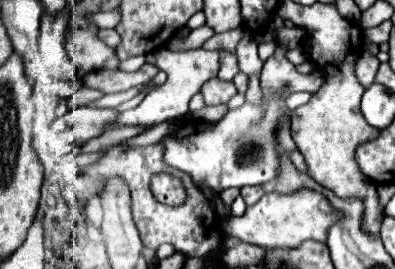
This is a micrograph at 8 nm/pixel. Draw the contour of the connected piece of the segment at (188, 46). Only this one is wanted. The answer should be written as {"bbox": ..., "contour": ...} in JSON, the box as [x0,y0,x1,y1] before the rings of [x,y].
{"bbox":[168,26,212,50],"contour":[[[200,26],[196,30],[190,30],[190,34],[186,38],[178,38],[174,36],[170,42],[168,42],[168,48],[170,50],[194,50],[194,48],[200,48],[210,36],[212,36],[212,28],[210,26]]]}

